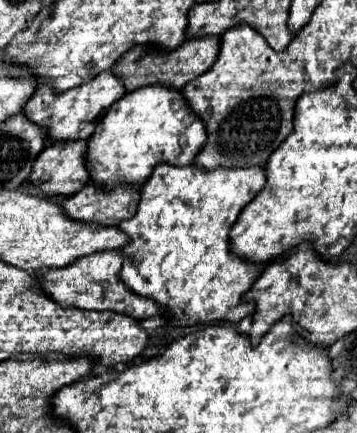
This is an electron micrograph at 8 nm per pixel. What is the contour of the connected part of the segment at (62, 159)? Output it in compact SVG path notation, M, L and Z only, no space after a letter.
M50 141L32 167L30 181L46 195L74 195L88 181L86 141Z

